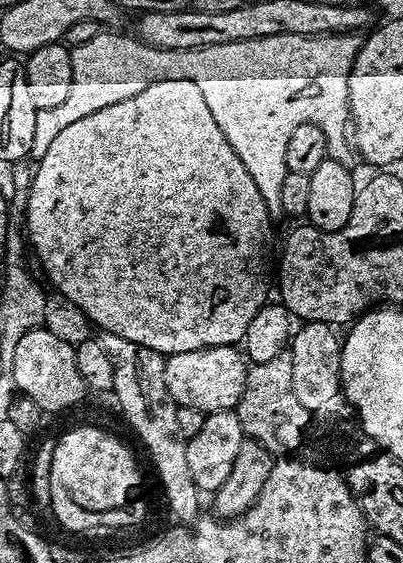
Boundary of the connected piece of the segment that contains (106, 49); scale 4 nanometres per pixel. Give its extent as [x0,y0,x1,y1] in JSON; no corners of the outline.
[29,31,362,214]

